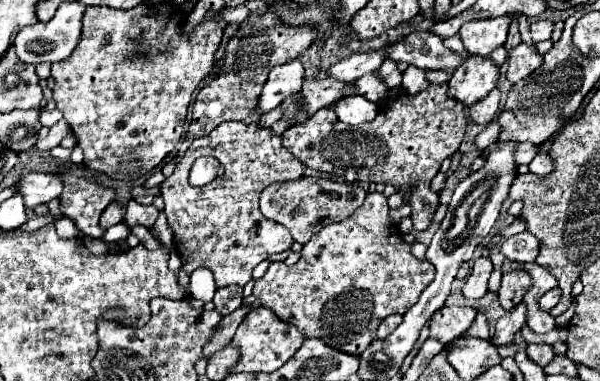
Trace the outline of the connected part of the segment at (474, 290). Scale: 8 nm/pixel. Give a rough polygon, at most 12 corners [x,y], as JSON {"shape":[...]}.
{"shape":[[485,257],[475,261],[463,297],[481,299],[493,271]]}

